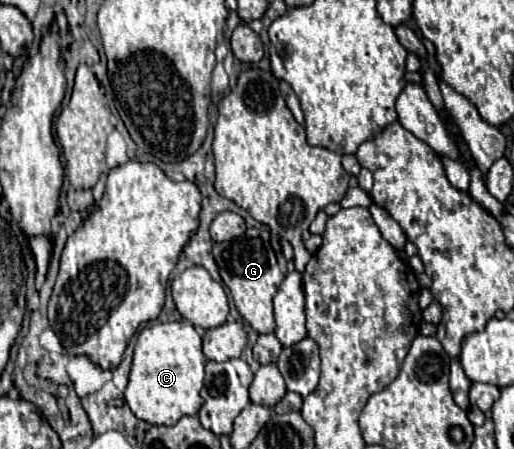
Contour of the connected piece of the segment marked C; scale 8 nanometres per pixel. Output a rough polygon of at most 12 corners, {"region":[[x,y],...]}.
{"region":[[192,323],[136,339],[132,413],[176,425],[204,403],[206,357]]}

